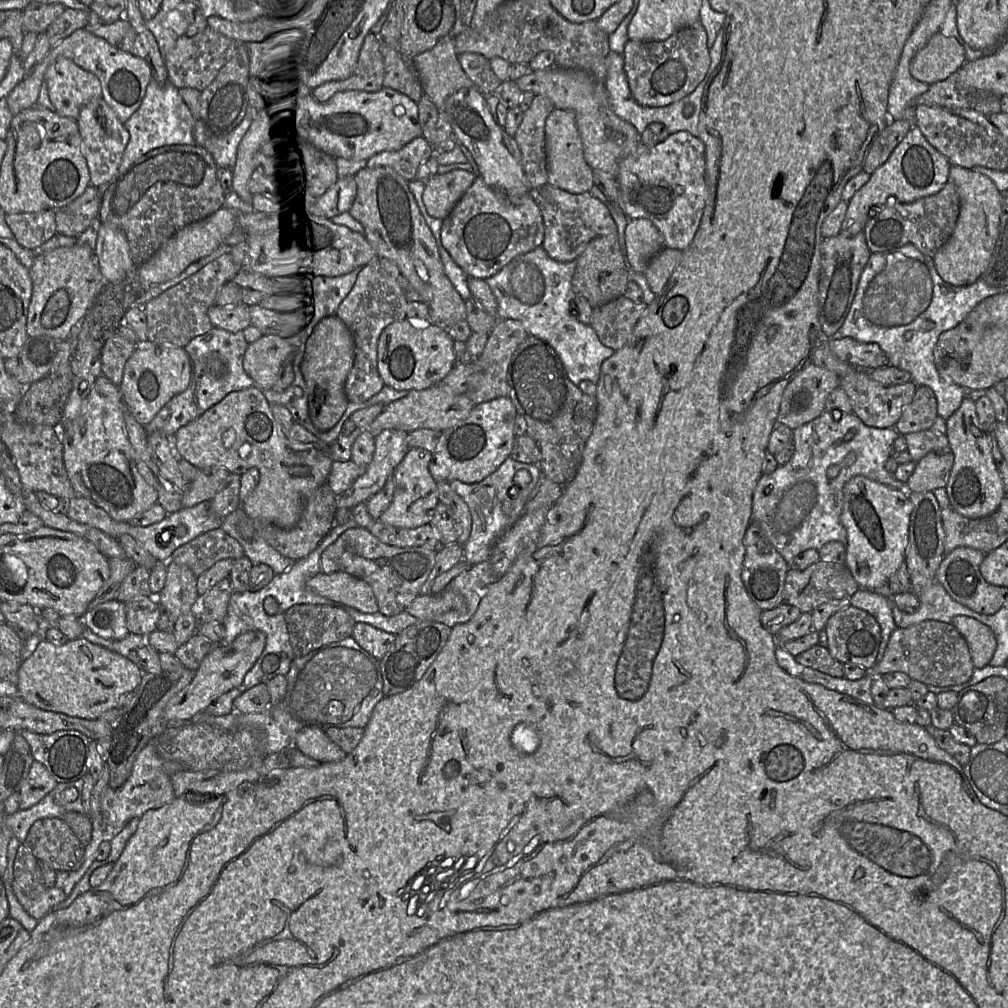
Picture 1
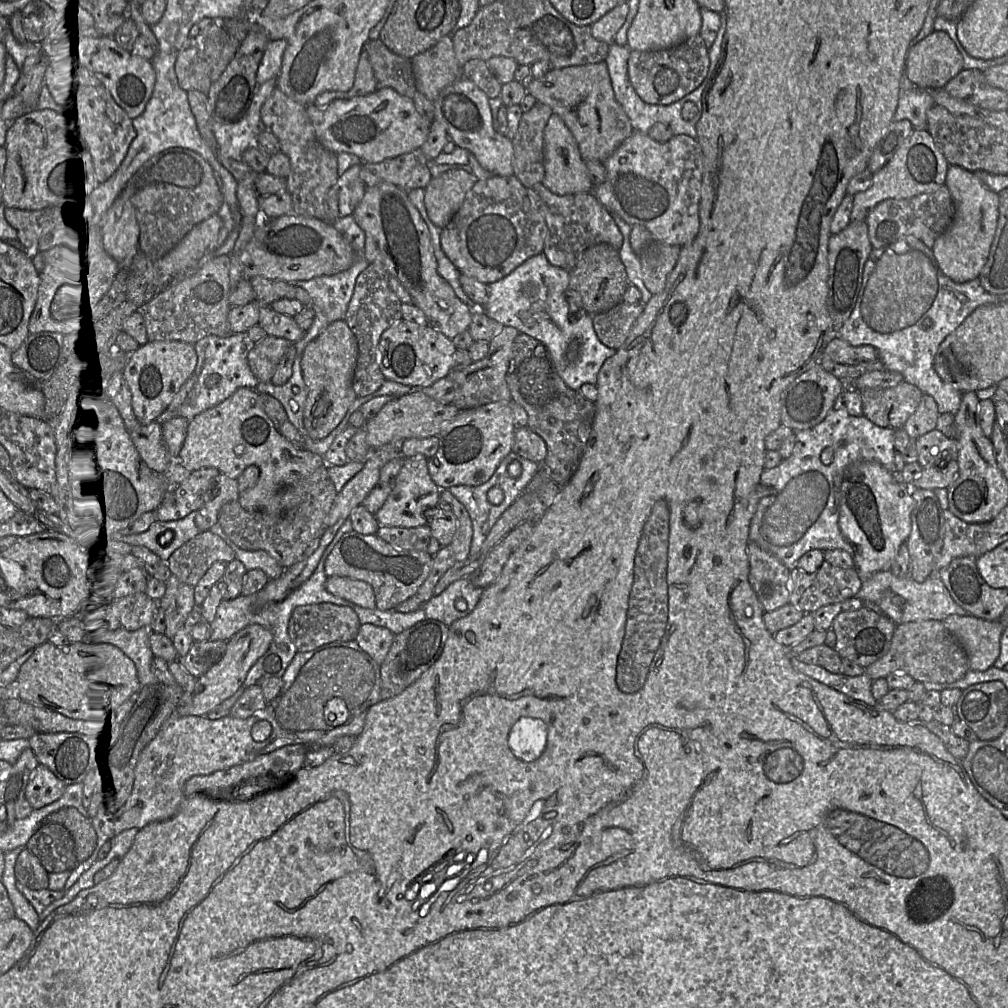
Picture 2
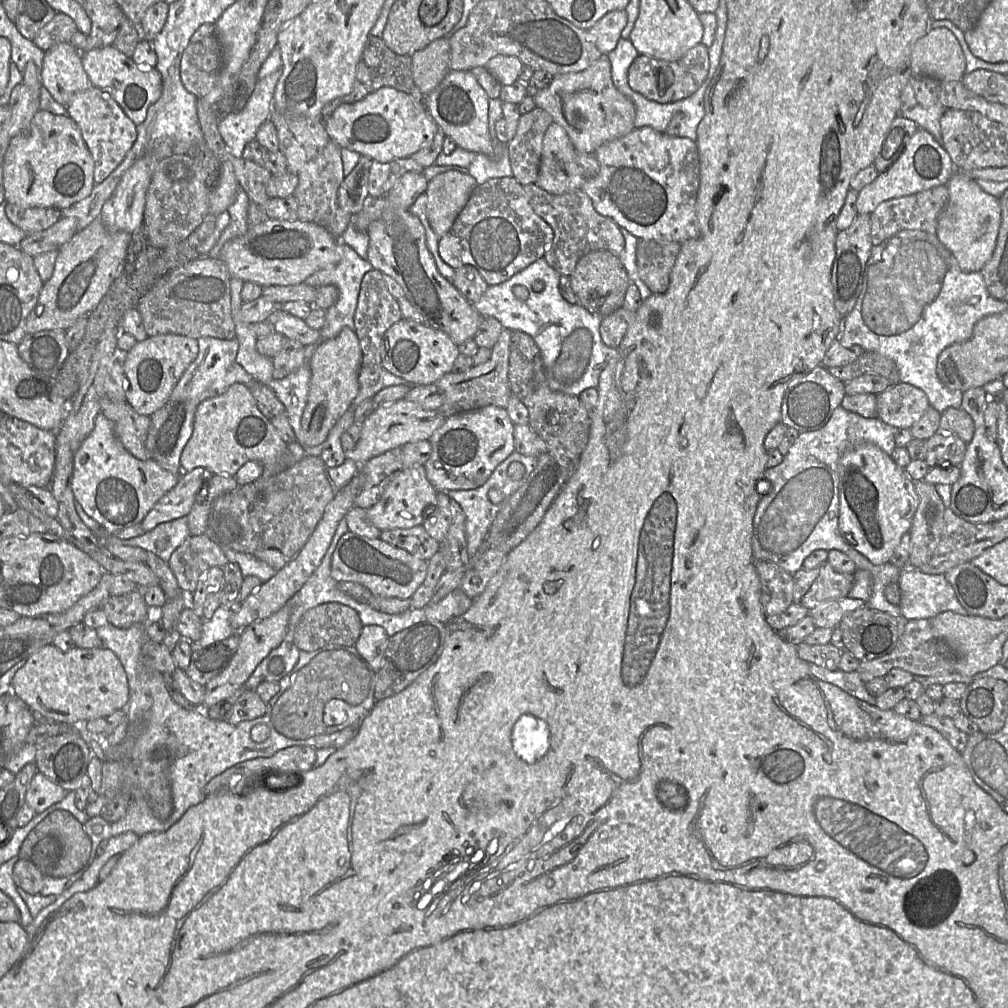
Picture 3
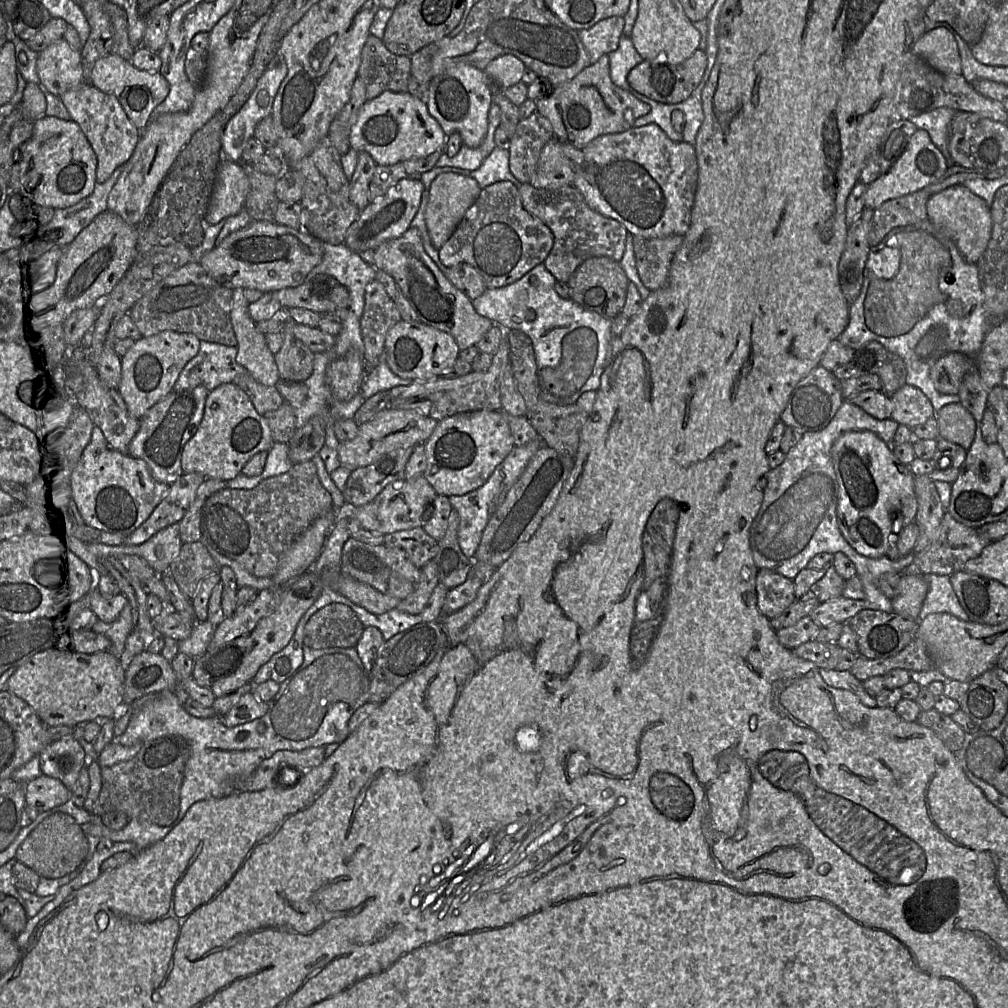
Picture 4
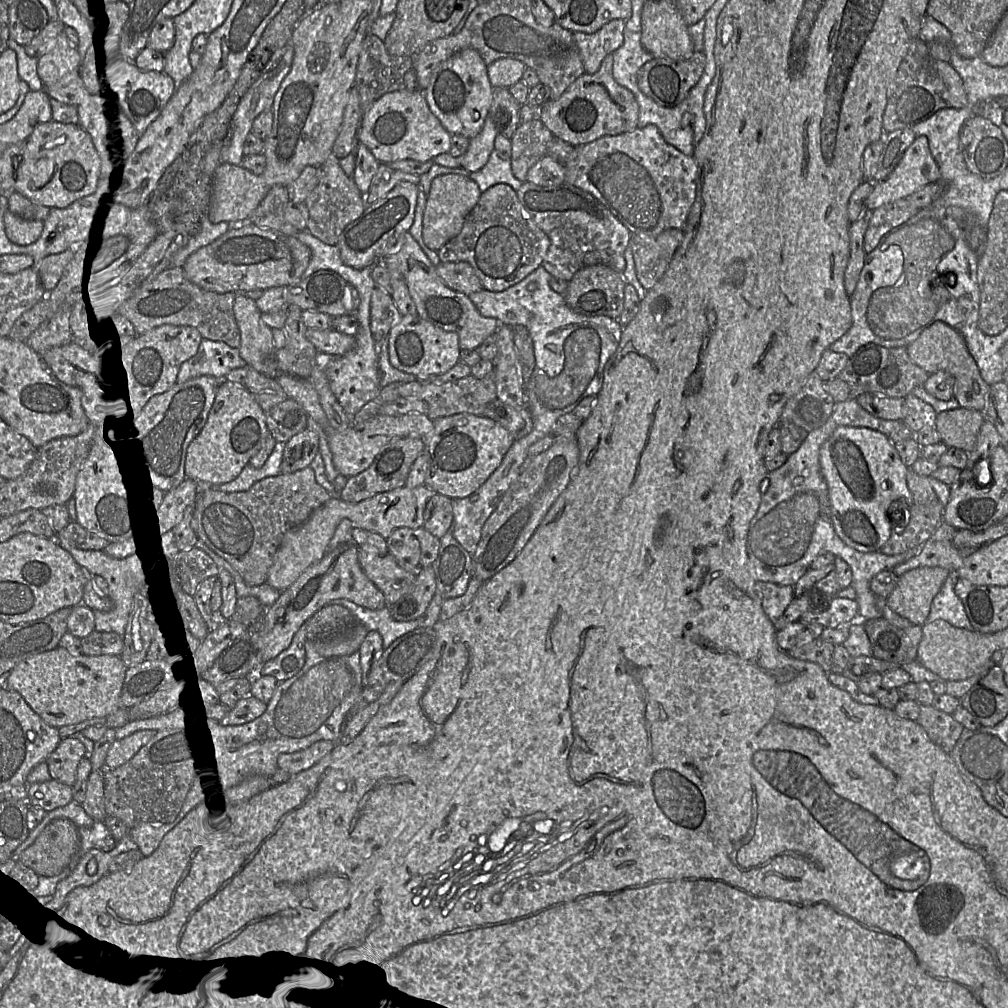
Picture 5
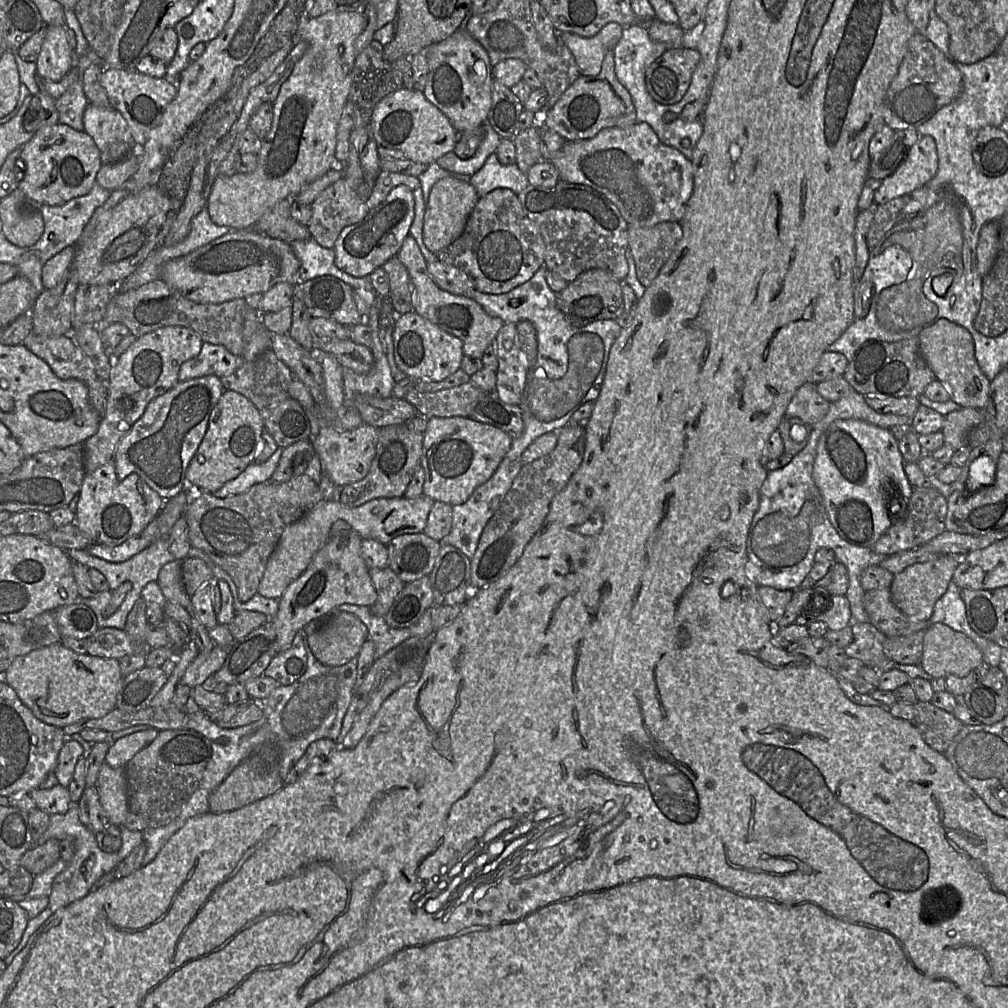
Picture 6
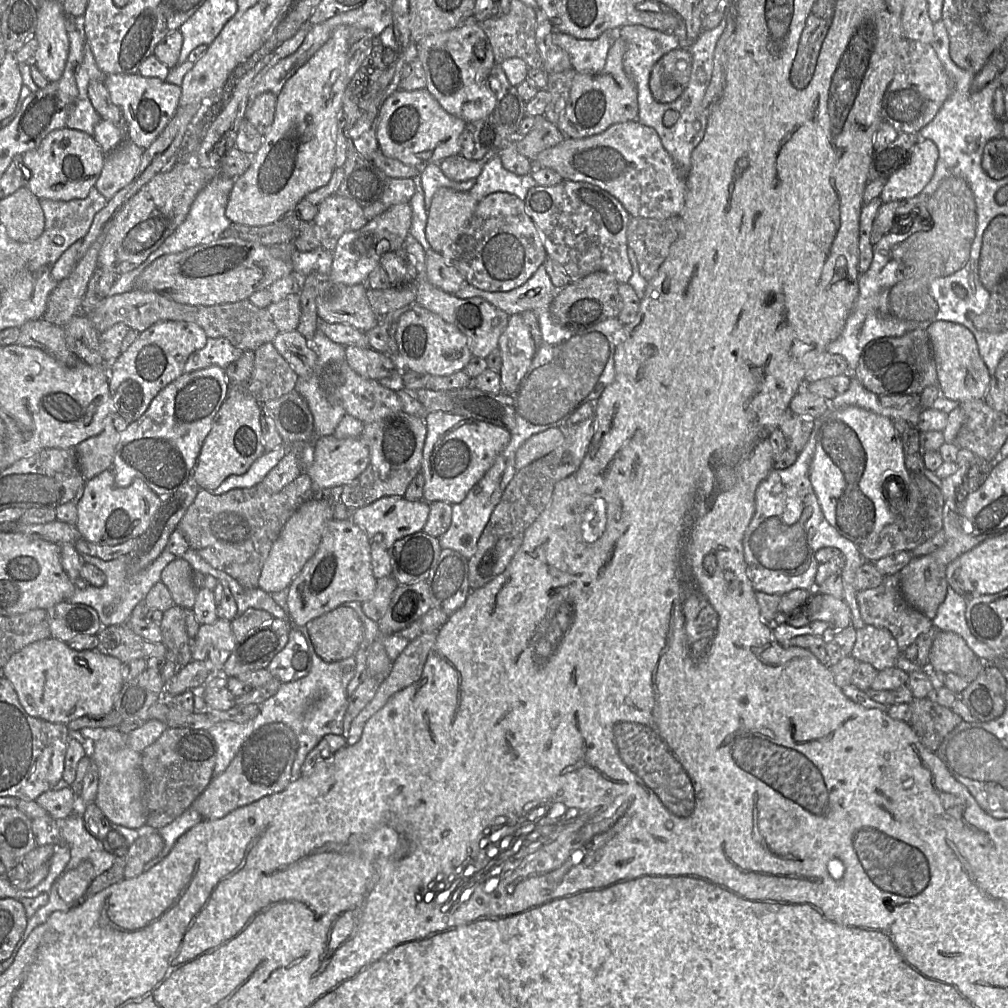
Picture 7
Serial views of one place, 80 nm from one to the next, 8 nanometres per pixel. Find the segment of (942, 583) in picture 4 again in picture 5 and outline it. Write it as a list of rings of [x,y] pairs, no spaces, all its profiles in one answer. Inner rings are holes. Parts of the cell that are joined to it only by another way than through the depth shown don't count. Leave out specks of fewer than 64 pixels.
[[[950,574],[932,600],[927,622],[942,619],[951,625],[973,631],[963,603],[954,591],[956,575]]]

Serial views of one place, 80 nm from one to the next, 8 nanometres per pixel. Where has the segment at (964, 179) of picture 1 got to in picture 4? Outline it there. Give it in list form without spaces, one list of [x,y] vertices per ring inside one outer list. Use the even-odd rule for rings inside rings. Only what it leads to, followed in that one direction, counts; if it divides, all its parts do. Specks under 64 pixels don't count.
[[[962,184],[932,195],[927,202],[928,219],[935,229],[951,239],[966,262],[976,264],[985,251],[992,233],[990,207]]]

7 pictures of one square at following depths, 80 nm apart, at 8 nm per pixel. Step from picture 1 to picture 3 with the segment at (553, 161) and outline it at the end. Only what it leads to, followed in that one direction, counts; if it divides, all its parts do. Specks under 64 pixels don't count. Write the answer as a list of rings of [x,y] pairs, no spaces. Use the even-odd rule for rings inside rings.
[[[553,121],[544,135],[535,184],[554,195],[581,190],[586,177],[577,163],[577,153],[566,130]]]

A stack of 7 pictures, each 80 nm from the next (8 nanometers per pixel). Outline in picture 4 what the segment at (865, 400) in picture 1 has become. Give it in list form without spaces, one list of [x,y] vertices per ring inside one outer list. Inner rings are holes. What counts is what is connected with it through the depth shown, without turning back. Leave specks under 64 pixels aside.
[[[905,384],[890,396],[893,403],[892,420],[910,429],[936,415],[931,402],[922,391]]]

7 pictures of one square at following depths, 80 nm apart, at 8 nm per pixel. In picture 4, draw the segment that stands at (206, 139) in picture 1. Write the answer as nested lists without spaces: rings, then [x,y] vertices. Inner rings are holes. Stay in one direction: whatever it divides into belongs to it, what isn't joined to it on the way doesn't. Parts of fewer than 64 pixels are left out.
[[[280,56],[277,65],[264,71],[247,101],[229,119],[221,136],[224,159],[242,161],[243,149],[247,141],[254,137],[256,125],[271,115],[275,95],[287,71],[287,64]]]

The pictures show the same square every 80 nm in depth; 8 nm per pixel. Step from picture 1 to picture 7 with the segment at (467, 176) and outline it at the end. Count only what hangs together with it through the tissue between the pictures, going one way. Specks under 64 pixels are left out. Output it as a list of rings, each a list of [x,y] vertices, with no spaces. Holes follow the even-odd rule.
[[[442,187],[432,198],[426,225],[426,238],[435,252],[457,238],[477,205],[469,192]]]

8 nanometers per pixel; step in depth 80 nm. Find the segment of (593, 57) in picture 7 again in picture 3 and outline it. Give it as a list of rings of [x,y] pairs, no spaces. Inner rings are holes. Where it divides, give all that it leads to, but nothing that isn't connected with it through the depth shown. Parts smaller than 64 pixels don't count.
[[[625,9],[613,10],[606,13],[588,29],[590,39],[603,55],[607,55],[616,48],[627,20],[628,16]]]

